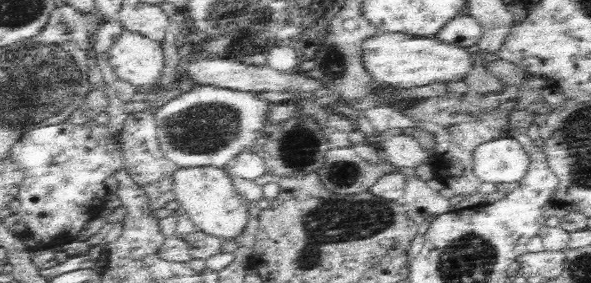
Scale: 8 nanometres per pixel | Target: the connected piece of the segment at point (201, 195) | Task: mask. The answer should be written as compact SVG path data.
M210 165L204 167L180 167L173 173L172 190L174 192L174 201L179 203L182 213L188 215L195 225L196 230L214 235L219 238L236 238L244 231L246 223L248 223L248 205L246 201L242 201L241 195L234 189L234 181L232 177L224 171L224 169L216 169Z

